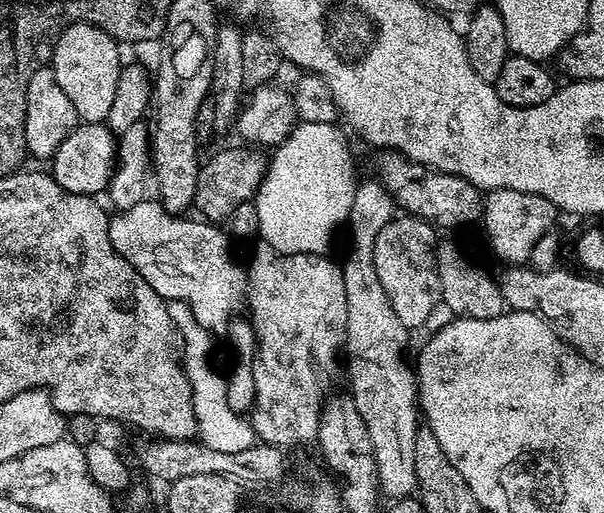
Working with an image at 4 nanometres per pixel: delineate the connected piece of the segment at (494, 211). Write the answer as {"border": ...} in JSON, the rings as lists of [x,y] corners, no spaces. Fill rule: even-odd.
{"border":[[[498,187],[495,191],[485,192],[480,223],[486,226],[486,239],[495,257],[503,259],[506,265],[522,265],[529,260],[536,241],[540,241],[540,237],[544,237],[553,228],[550,226],[554,223],[554,215],[556,208],[552,201],[536,193]]]}

